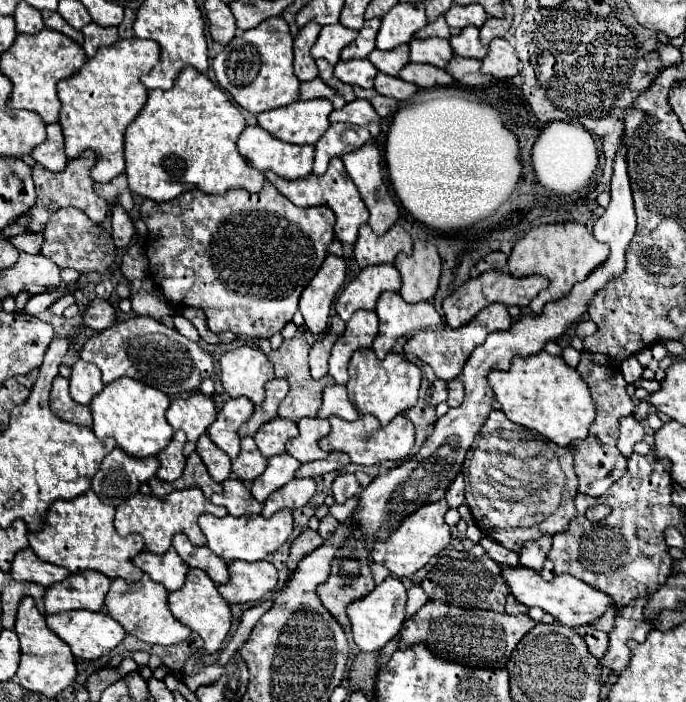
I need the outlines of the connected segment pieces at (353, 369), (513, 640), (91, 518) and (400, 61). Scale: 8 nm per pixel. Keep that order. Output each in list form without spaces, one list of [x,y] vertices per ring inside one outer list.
[[[361,348],[349,362],[347,392],[359,414],[373,414],[383,426],[389,424],[397,414],[415,406],[419,398],[421,370],[399,354],[387,354],[383,360],[375,356],[371,348]]]
[[[429,600],[415,616],[405,620],[399,648],[425,642],[433,654],[445,660],[467,664],[471,668],[505,668],[513,648],[533,626],[537,626],[537,622],[527,614],[511,616],[491,610],[465,610],[441,600]]]
[[[87,490],[75,500],[53,502],[43,526],[37,532],[29,532],[29,544],[41,560],[63,566],[69,572],[97,570],[107,578],[123,578],[133,584],[143,576],[143,572],[133,566],[133,558],[143,550],[143,538],[137,534],[119,536],[113,526],[113,516],[115,508],[103,504],[93,490]]]
[[[401,44],[393,50],[387,50],[387,52],[375,48],[367,58],[375,64],[375,68],[379,72],[385,72],[389,76],[397,76],[399,70],[405,66],[405,62],[409,62],[409,46]]]

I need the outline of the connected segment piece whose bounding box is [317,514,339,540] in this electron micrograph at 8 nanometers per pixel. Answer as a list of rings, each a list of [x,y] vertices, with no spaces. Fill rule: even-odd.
[[[327,514],[327,516],[319,522],[319,530],[317,530],[317,532],[319,532],[319,536],[321,536],[323,540],[327,540],[327,536],[331,536],[337,526],[339,526],[339,522],[337,522],[331,514]]]

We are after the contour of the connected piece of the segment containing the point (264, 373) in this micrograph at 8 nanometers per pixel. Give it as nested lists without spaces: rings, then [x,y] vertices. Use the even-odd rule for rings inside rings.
[[[249,344],[229,350],[219,360],[221,384],[231,398],[245,396],[253,404],[265,398],[265,382],[273,378],[273,364],[267,356]]]

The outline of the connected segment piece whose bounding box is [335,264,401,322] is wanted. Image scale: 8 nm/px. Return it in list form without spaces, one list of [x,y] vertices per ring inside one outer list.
[[[393,264],[369,266],[359,272],[341,292],[335,310],[347,322],[355,310],[375,310],[375,302],[383,292],[399,292],[401,276]]]

